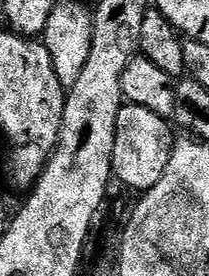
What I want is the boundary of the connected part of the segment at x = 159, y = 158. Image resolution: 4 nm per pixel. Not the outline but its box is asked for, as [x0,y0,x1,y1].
[112,109,176,193]

